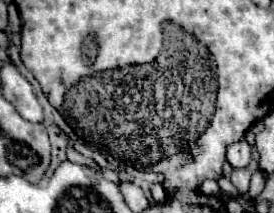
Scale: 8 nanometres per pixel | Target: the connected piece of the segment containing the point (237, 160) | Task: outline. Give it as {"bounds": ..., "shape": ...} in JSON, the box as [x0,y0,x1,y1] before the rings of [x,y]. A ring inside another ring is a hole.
{"bounds":[227,139,251,169],"shape":[[[245,139],[239,141],[239,143],[229,145],[229,149],[227,149],[227,161],[235,169],[243,169],[243,167],[249,165],[249,161],[251,161],[251,147],[247,145]]]}

